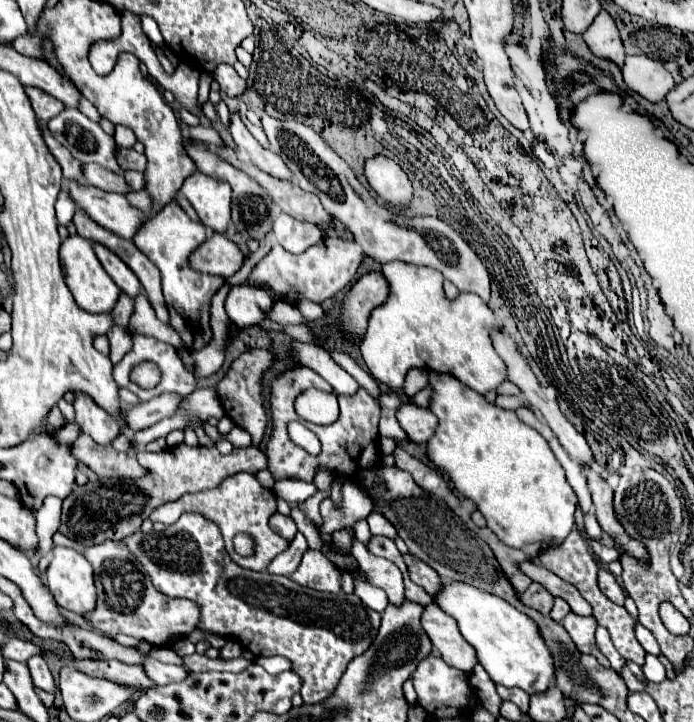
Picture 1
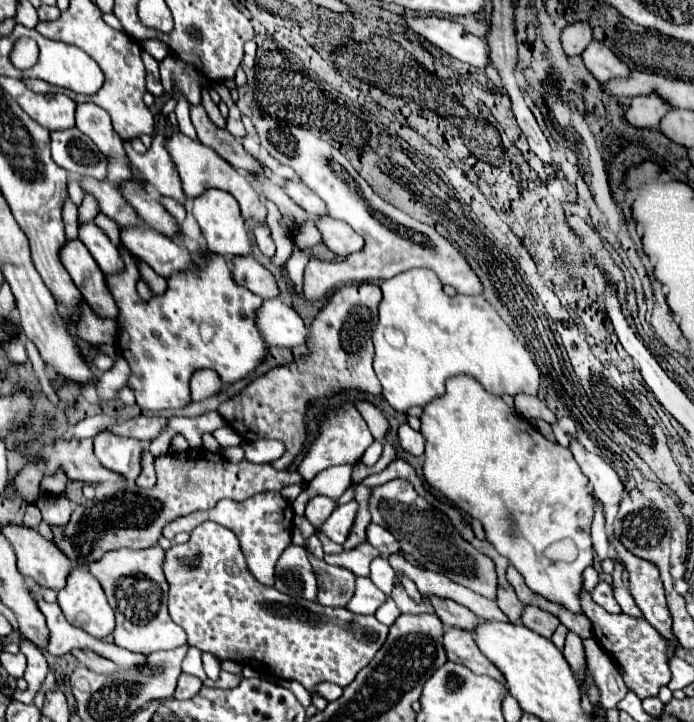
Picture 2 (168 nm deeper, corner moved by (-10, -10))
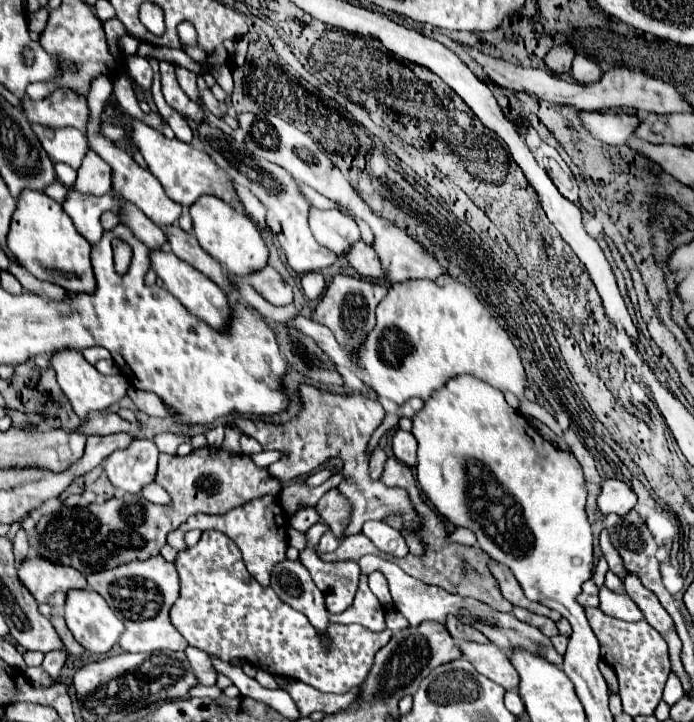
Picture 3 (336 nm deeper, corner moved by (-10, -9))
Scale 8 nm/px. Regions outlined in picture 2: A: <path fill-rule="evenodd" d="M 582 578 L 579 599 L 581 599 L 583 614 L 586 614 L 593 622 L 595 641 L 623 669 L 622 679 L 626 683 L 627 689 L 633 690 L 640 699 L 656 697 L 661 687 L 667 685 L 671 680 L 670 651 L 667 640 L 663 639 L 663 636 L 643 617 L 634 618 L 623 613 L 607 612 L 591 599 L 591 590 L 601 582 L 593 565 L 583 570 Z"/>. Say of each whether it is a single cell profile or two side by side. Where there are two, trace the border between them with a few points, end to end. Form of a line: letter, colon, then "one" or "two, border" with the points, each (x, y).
A: one

